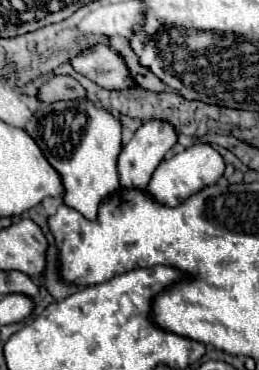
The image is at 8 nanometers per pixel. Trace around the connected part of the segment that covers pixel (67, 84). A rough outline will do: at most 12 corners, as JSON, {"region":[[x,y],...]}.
{"region":[[53,76],[39,90],[39,100],[87,98],[85,88],[71,76]]}

